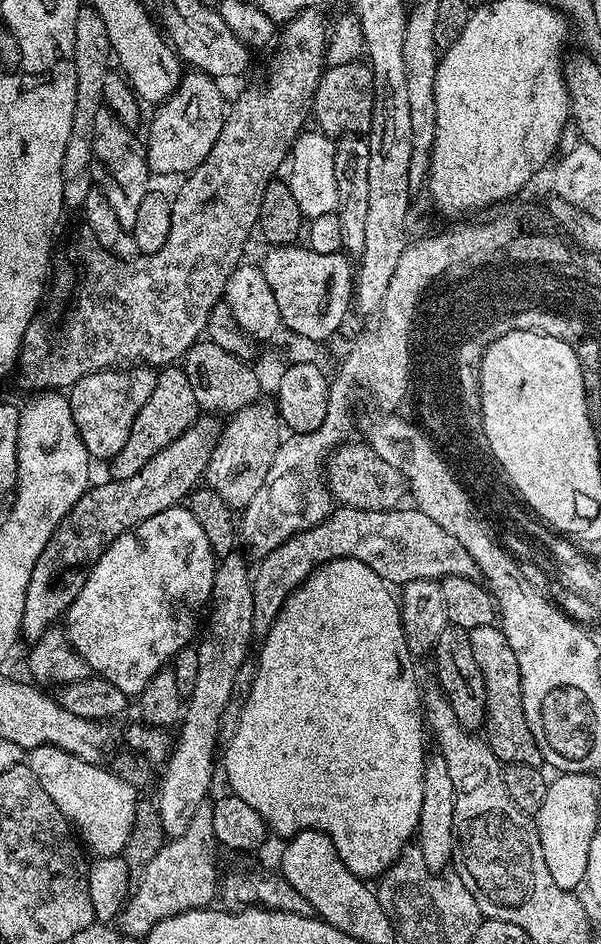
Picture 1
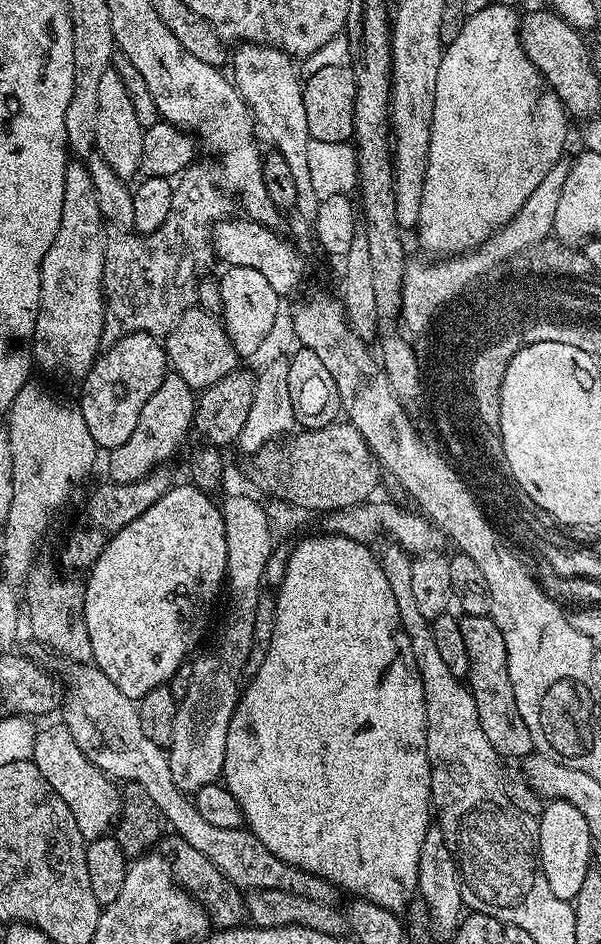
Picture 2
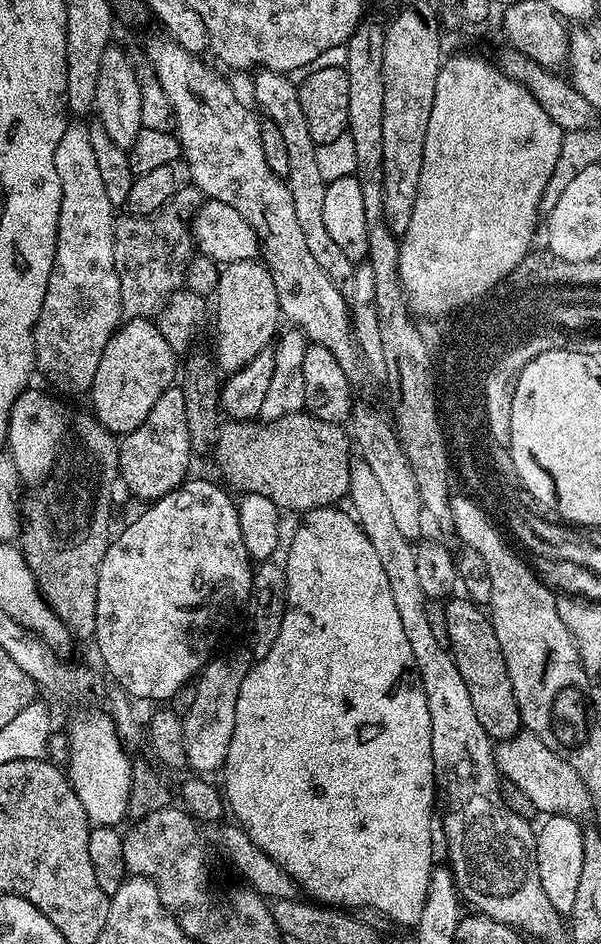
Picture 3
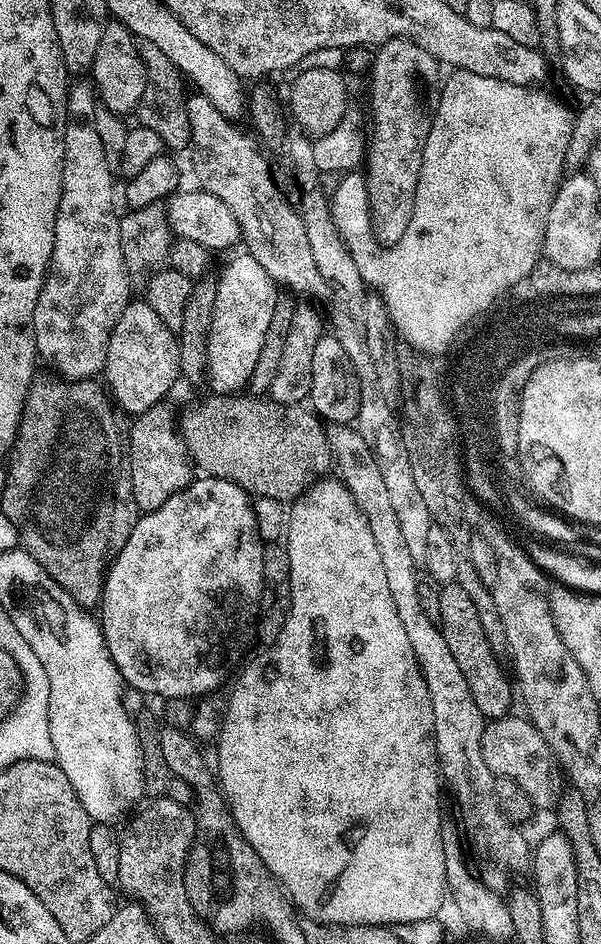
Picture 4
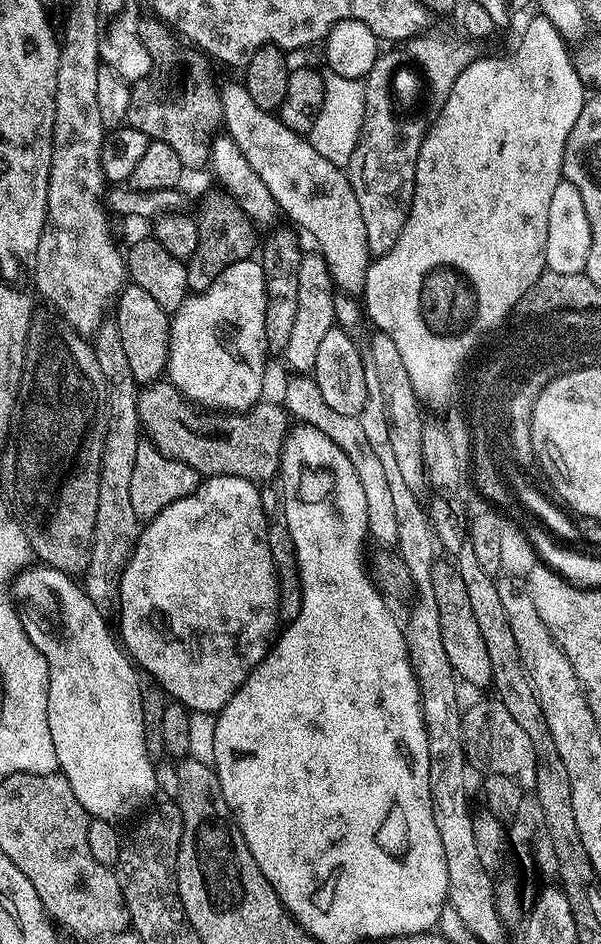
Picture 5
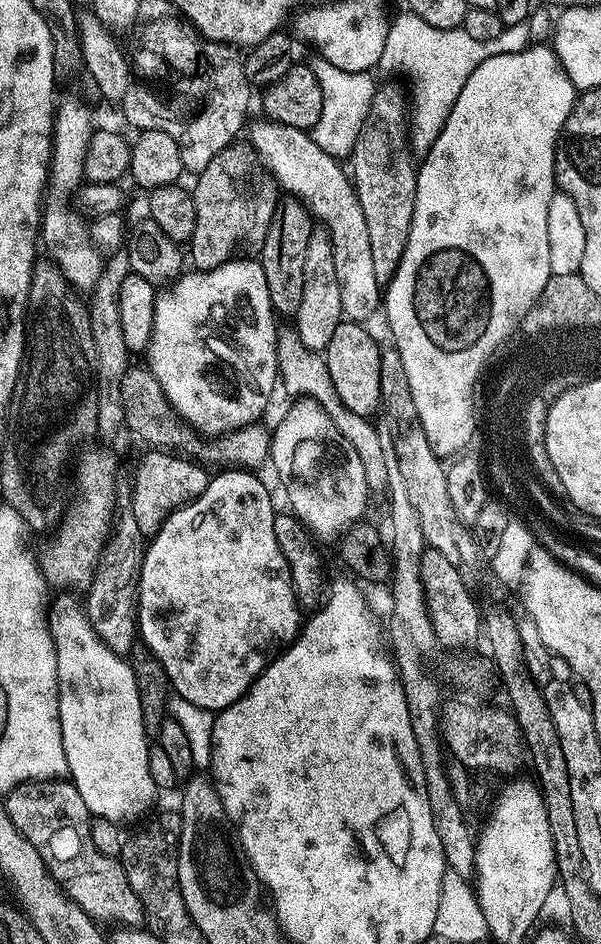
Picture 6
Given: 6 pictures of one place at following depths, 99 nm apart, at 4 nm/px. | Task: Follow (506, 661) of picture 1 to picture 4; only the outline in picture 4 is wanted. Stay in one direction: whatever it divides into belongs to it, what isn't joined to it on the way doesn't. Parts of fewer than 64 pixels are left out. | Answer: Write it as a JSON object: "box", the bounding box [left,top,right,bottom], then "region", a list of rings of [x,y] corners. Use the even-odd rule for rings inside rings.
{"box":[439,582,514,721],"region":[[[455,582],[443,585],[439,591],[440,632],[466,677],[466,686],[470,686],[474,706],[478,706],[480,713],[489,721],[509,715],[511,708],[508,707],[512,704],[512,696],[514,700],[514,684],[509,673],[508,676],[504,673],[494,650],[490,650],[490,642],[486,642],[486,633],[482,631],[482,622],[478,622],[478,610],[474,610],[470,594],[466,594],[466,590],[462,590],[462,586]]]}

